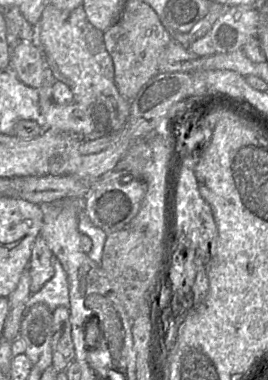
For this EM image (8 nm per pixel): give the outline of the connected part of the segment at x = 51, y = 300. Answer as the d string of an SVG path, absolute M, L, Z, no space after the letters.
M54 259L53 271L51 279L37 293L31 294L26 303L26 308L37 303L46 305L51 312L60 306L69 308L67 274L57 259Z

